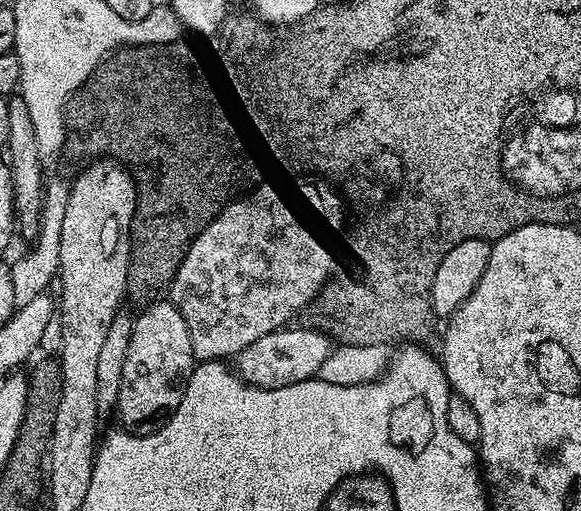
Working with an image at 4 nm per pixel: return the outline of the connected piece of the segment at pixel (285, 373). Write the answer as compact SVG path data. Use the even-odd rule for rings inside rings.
M289 325L259 337L259 341L251 341L247 349L235 356L235 371L245 383L262 387L264 391L283 389L299 381L310 381L320 372L323 361L327 361L330 355L329 343L330 336L324 330L300 331L297 325Z

